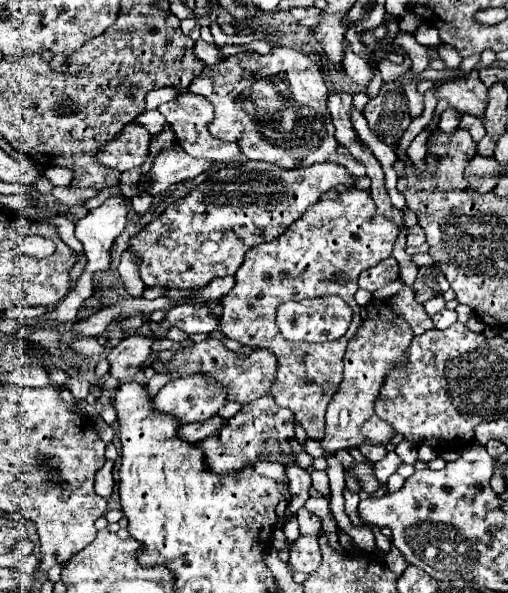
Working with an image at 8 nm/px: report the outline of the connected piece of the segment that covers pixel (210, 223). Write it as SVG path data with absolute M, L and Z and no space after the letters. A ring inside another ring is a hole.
M246 160L236 164L226 164L210 176L210 180L196 186L184 198L170 204L156 220L146 224L136 236L128 240L128 250L142 258L138 270L146 286L162 286L174 290L198 290L208 286L214 278L234 276L242 266L248 250L282 236L304 212L308 206L316 204L318 198L336 186L352 186L352 174L332 162L312 164L300 170L284 170L276 164L264 164L260 160Z

